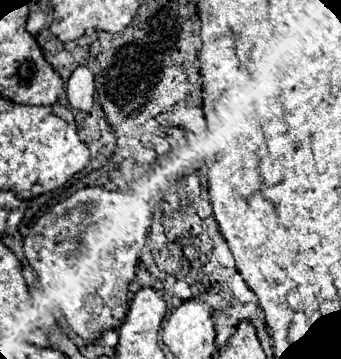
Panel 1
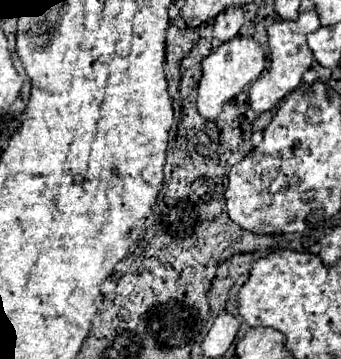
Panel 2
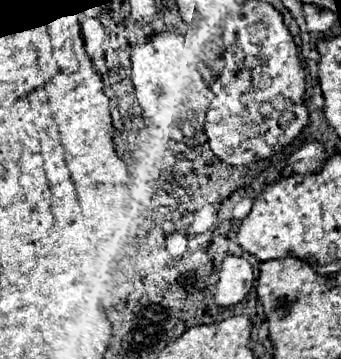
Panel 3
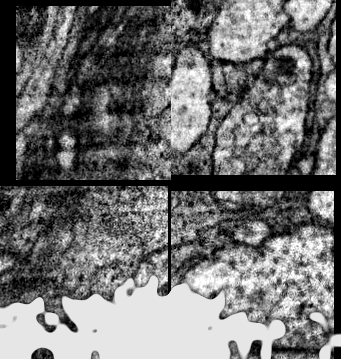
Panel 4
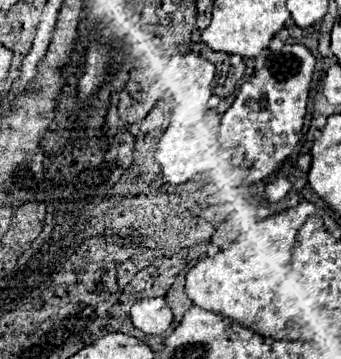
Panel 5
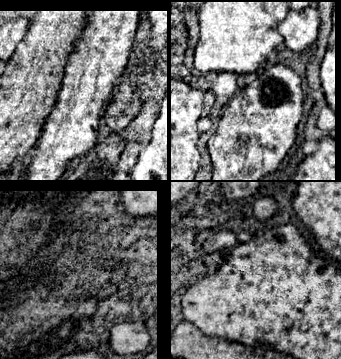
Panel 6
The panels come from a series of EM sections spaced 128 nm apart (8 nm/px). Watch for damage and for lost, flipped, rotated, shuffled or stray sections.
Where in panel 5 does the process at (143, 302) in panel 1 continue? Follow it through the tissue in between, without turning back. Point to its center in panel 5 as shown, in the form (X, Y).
(251, 8)

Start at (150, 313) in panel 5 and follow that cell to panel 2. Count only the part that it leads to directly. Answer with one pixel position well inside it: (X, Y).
(218, 343)

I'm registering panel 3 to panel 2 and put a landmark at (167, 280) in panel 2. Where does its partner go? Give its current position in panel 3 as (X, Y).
(176, 240)

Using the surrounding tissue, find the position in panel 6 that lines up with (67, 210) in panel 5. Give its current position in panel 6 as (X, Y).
(56, 226)

